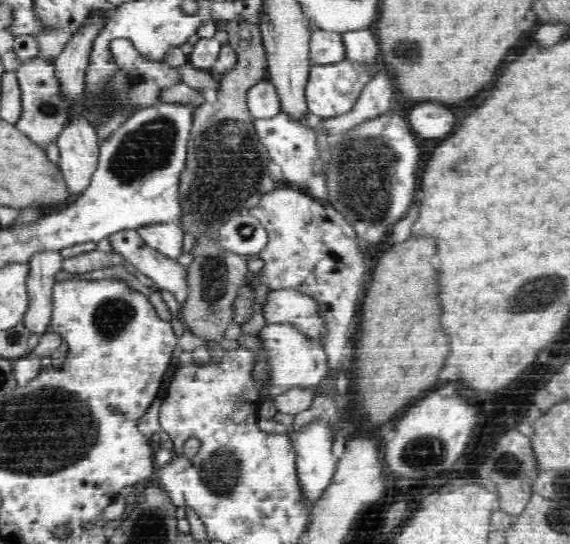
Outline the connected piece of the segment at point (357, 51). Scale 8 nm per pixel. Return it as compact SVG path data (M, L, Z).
M359 28L341 33L344 47L346 47L346 59L366 65L368 72L370 72L370 78L378 72L378 68L372 64L374 60L370 60L374 56L374 52L378 52L378 38L372 32L374 30L370 30L370 28Z

